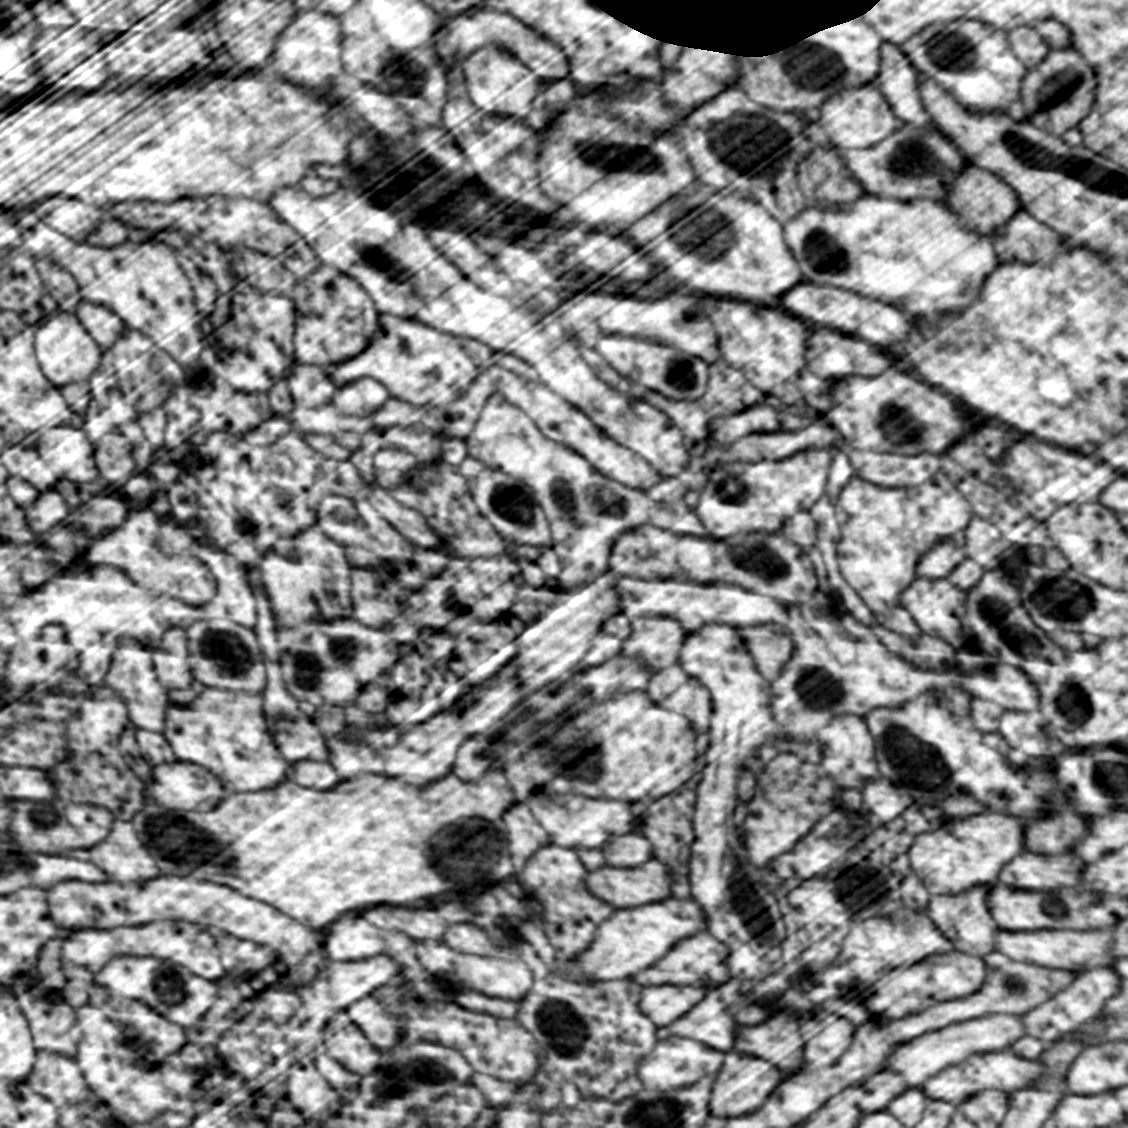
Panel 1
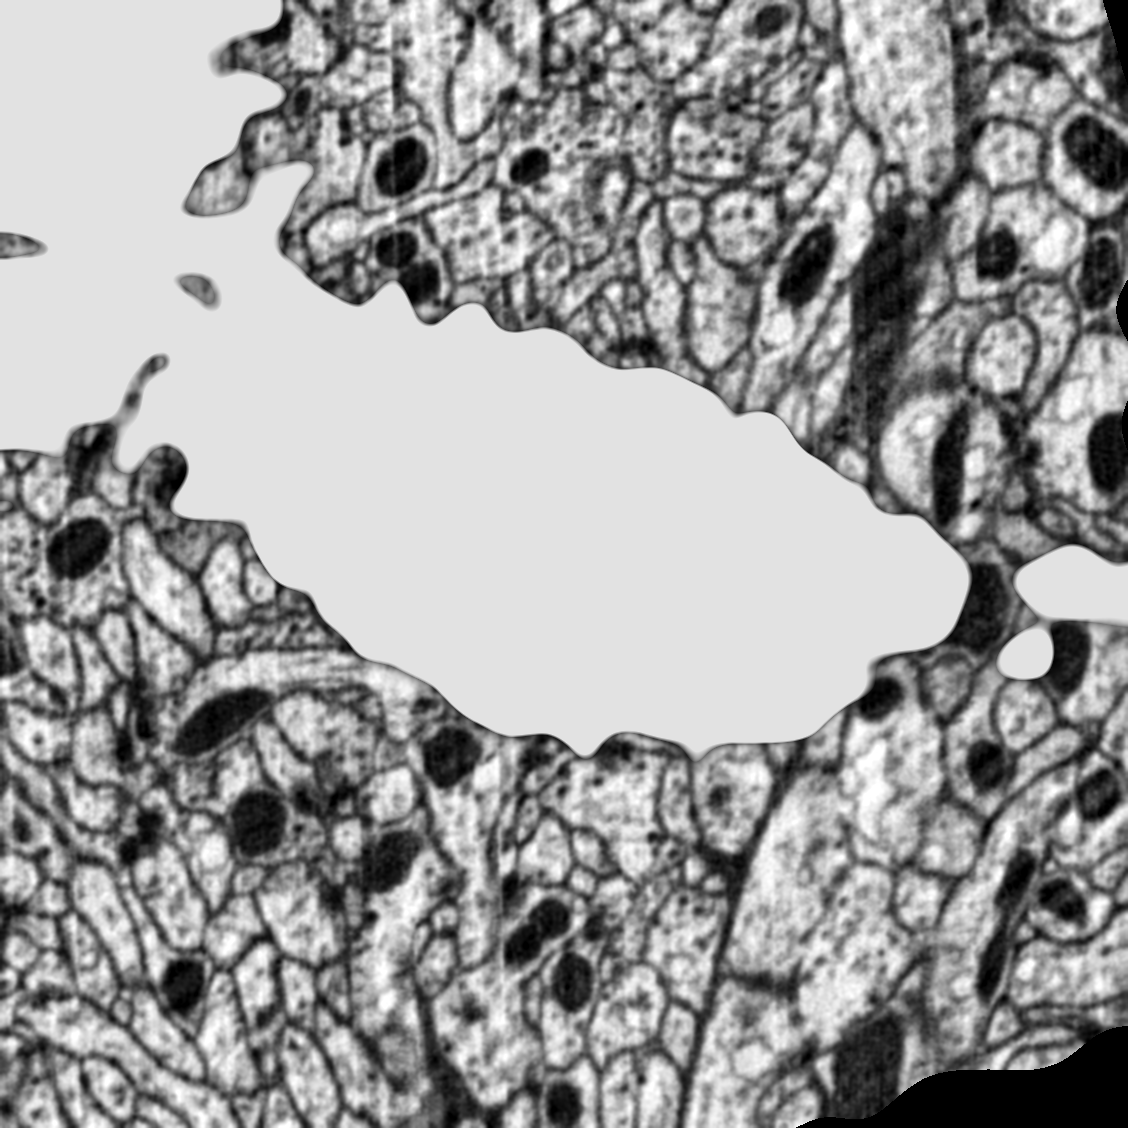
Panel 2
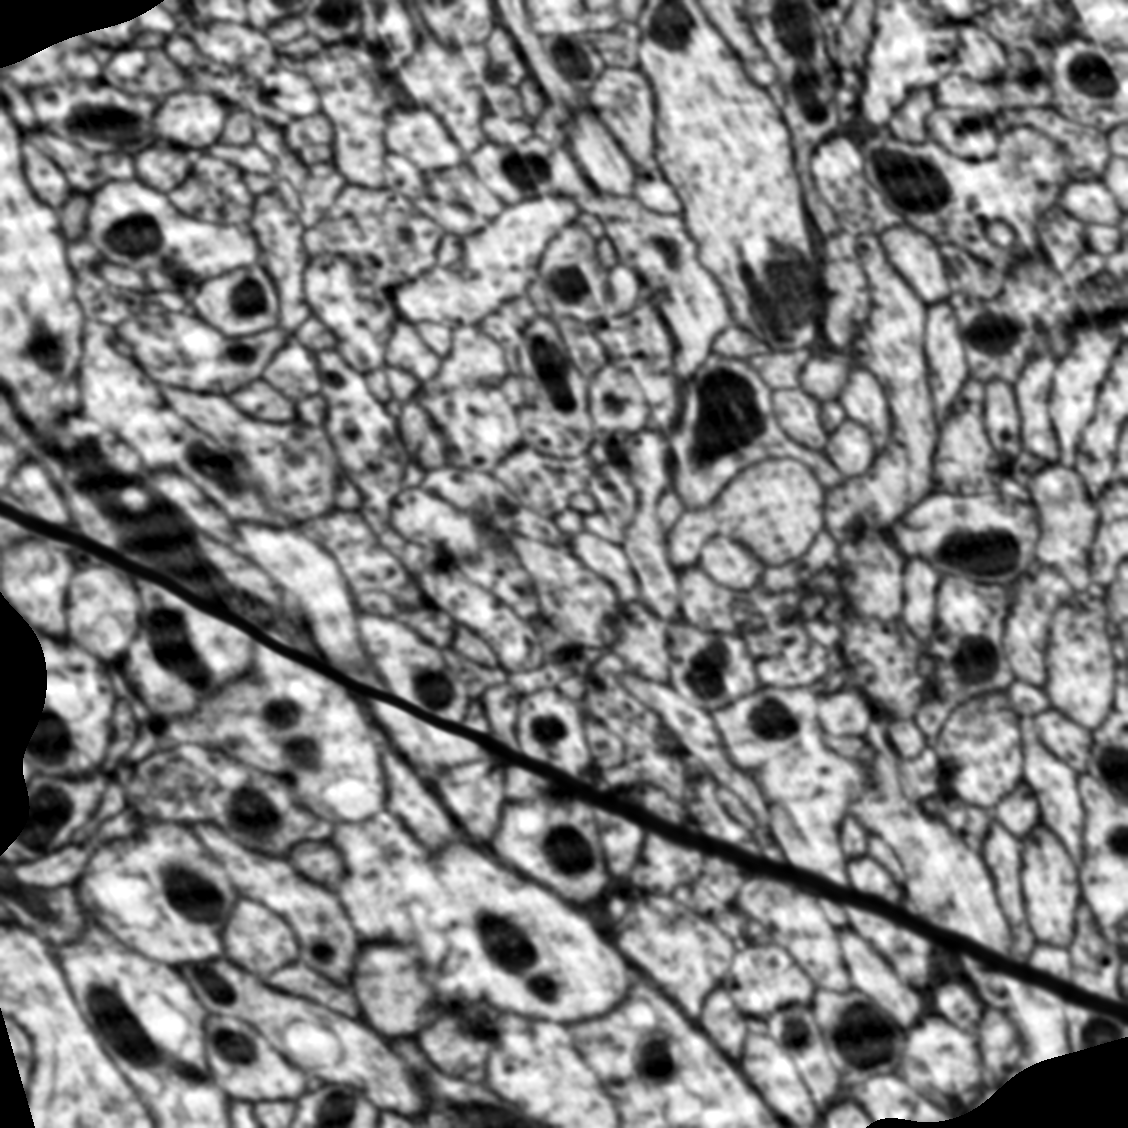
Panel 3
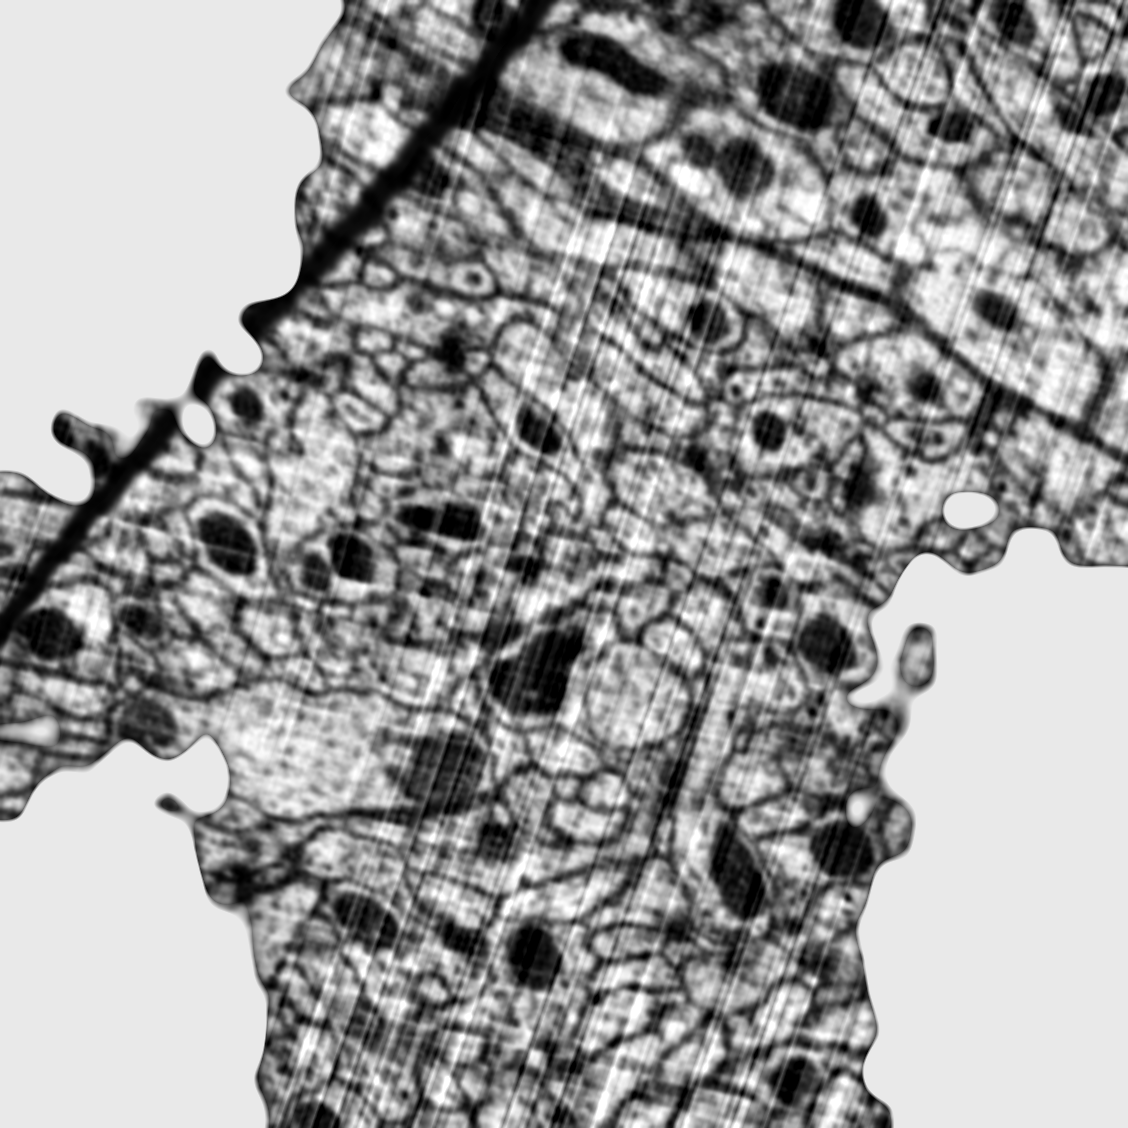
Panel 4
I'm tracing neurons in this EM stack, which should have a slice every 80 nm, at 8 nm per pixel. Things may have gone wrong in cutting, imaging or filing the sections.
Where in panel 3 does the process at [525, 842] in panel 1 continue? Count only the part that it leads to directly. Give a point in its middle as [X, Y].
[779, 371]

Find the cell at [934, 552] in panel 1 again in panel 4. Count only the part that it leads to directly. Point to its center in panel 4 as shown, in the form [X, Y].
[942, 537]

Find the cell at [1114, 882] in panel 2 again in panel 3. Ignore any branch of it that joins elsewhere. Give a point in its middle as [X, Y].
[275, 1117]

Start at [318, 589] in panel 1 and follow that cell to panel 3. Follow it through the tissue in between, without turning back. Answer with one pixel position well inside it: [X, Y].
[498, 262]

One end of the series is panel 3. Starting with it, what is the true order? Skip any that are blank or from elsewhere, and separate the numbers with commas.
3, 4, 2, 1

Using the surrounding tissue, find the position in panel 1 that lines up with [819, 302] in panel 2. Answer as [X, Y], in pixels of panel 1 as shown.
[420, 259]

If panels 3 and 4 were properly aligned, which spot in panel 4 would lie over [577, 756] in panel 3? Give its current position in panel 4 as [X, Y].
[805, 449]

